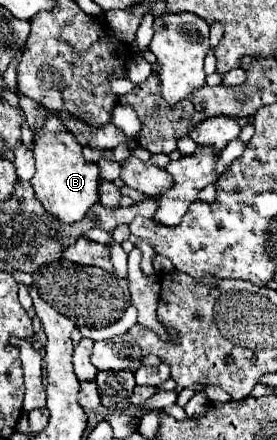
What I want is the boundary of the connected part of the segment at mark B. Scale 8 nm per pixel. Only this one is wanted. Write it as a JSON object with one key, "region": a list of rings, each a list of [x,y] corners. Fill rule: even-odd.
{"region":[[[47,113],[43,127],[33,131],[33,159],[35,175],[29,181],[35,189],[35,197],[43,203],[45,211],[63,223],[73,223],[85,217],[85,213],[99,201],[99,167],[85,161],[81,145],[65,129],[63,121],[53,113]]]}

